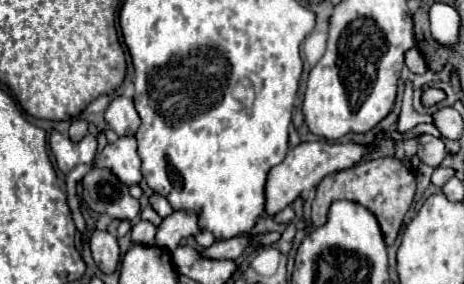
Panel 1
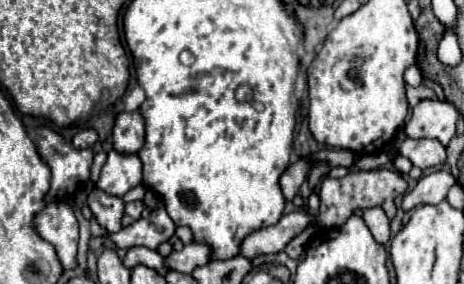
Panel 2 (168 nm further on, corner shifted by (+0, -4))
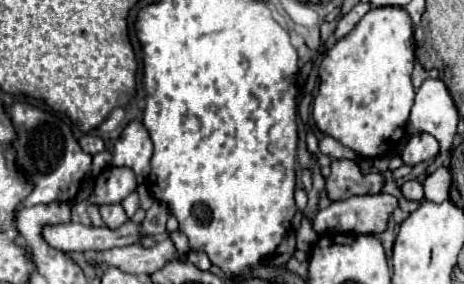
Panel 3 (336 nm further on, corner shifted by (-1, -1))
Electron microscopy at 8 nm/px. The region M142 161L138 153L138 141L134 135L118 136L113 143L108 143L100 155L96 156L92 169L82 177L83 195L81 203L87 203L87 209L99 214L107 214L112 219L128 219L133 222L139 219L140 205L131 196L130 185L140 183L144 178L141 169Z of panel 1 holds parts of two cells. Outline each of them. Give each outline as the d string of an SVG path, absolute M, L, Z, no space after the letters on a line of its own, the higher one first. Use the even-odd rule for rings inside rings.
M134 135L118 136L113 143L108 143L94 164L111 169L125 185L135 185L144 178L142 161L138 153L138 141Z
M92 164L92 169L82 177L83 195L81 203L87 203L87 209L99 214L107 214L112 219L139 219L140 205L131 196L130 186L119 180L111 169Z

